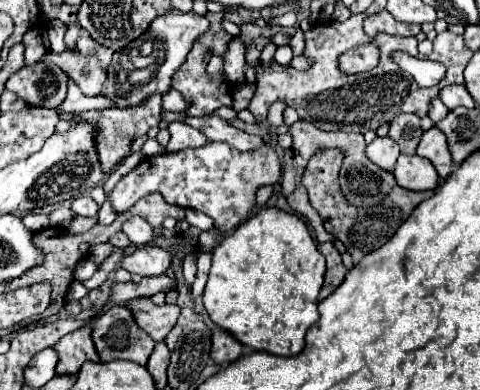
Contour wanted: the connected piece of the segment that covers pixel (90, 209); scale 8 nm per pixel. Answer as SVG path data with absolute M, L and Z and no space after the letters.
M85 195L85 197L75 199L75 201L71 203L71 209L73 209L77 215L89 215L89 217L93 217L93 215L97 215L99 205L97 205L89 195Z

